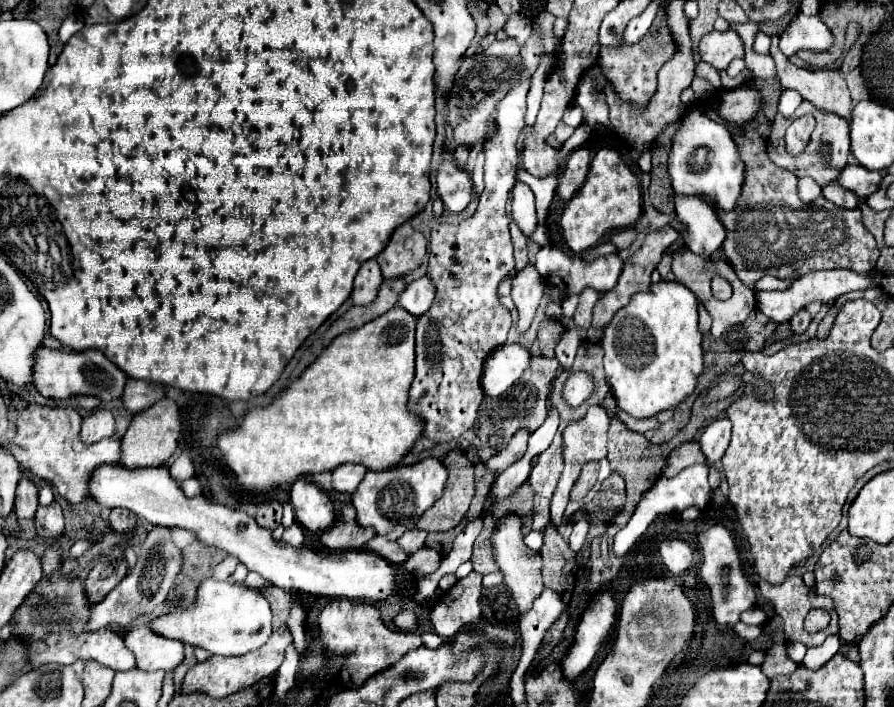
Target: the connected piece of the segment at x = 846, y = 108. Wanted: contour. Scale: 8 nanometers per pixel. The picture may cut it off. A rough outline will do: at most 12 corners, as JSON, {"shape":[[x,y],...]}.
{"shape":[[779,52],[777,78],[817,110],[851,122],[851,98],[837,70],[805,70]]}

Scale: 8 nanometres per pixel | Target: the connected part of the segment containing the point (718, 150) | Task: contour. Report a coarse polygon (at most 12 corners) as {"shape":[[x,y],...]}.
{"shape":[[687,106],[669,150],[677,194],[729,212],[743,162],[729,130]]}

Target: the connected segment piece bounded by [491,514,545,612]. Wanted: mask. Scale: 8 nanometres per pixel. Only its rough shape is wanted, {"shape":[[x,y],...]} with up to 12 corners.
{"shape":[[501,520],[491,538],[517,610],[543,592],[541,554],[527,550],[521,520]]}

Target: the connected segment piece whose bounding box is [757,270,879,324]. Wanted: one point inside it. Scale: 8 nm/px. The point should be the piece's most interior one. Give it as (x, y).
(824, 286)

